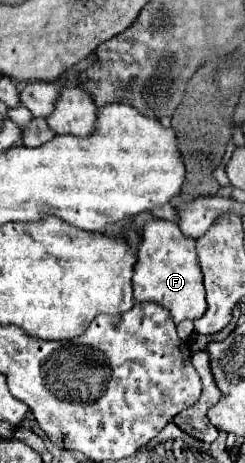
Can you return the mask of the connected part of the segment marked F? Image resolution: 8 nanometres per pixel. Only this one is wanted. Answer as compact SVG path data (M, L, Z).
M153 220L143 228L143 238L137 250L137 264L133 274L133 292L135 302L157 302L169 310L175 324L183 320L201 318L207 310L205 288L201 268L197 264L195 240L183 236L175 222Z

